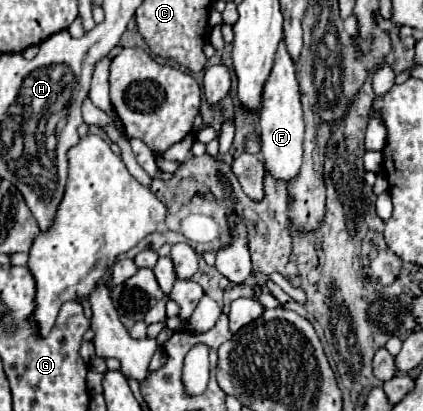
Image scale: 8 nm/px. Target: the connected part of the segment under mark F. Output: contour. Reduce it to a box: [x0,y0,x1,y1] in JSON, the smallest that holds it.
[259,42,303,182]

